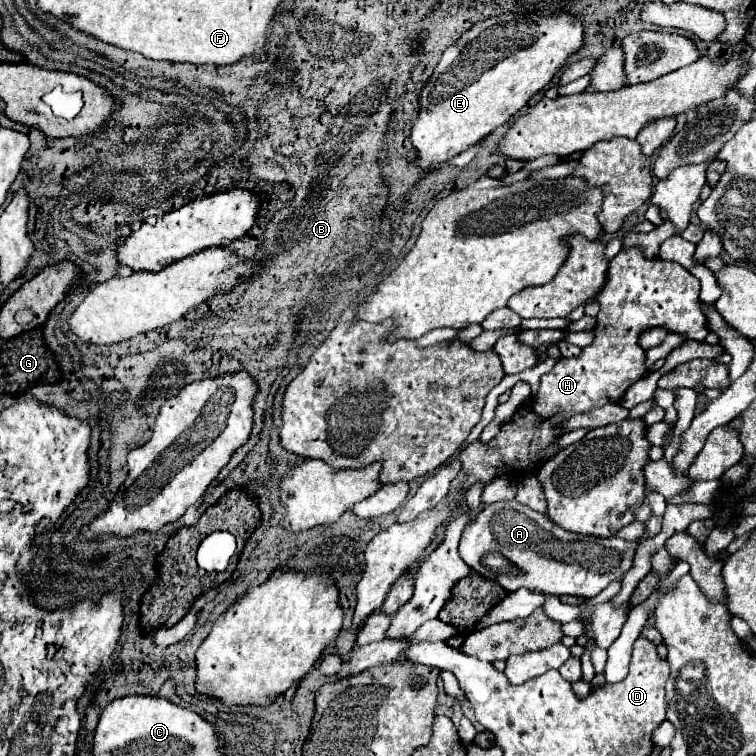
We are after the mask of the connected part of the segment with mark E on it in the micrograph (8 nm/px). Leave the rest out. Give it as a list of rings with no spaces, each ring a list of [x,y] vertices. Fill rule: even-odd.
[[[503,13],[493,19],[473,25],[451,47],[445,49],[439,65],[429,77],[419,95],[419,117],[411,127],[411,141],[417,149],[417,163],[423,169],[439,167],[465,151],[469,145],[487,137],[493,129],[507,123],[535,93],[543,91],[557,71],[563,69],[567,59],[581,51],[585,45],[583,23],[577,15],[557,13],[555,17],[541,17],[533,13]]]

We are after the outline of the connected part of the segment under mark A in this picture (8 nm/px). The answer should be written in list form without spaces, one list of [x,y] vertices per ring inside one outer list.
[[[501,501],[481,509],[475,523],[465,527],[459,543],[459,555],[473,571],[481,575],[485,575],[481,559],[487,553],[499,551],[505,555],[521,569],[521,575],[495,577],[505,591],[527,587],[549,595],[595,597],[613,579],[621,579],[629,571],[637,543],[639,541],[623,541],[619,537],[581,537],[579,533],[569,533],[559,525],[553,525],[547,515],[541,515],[527,505],[517,501]]]

